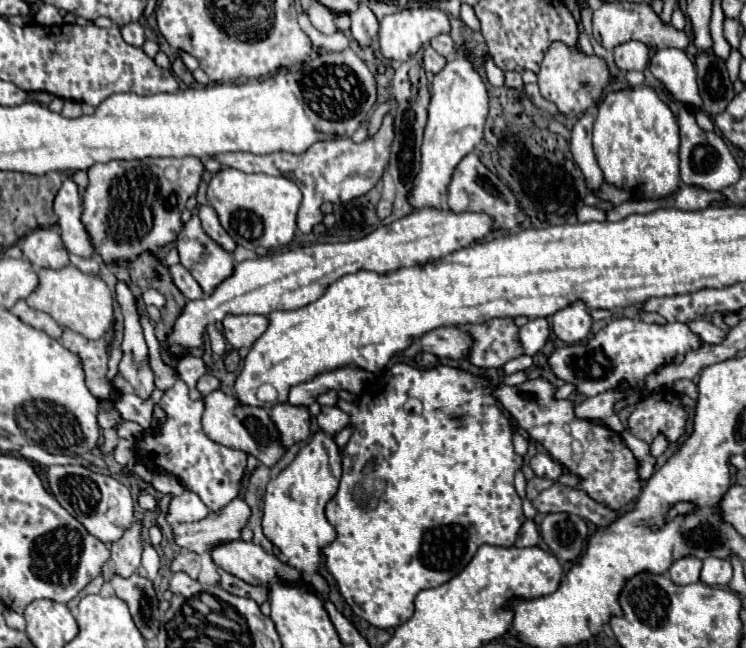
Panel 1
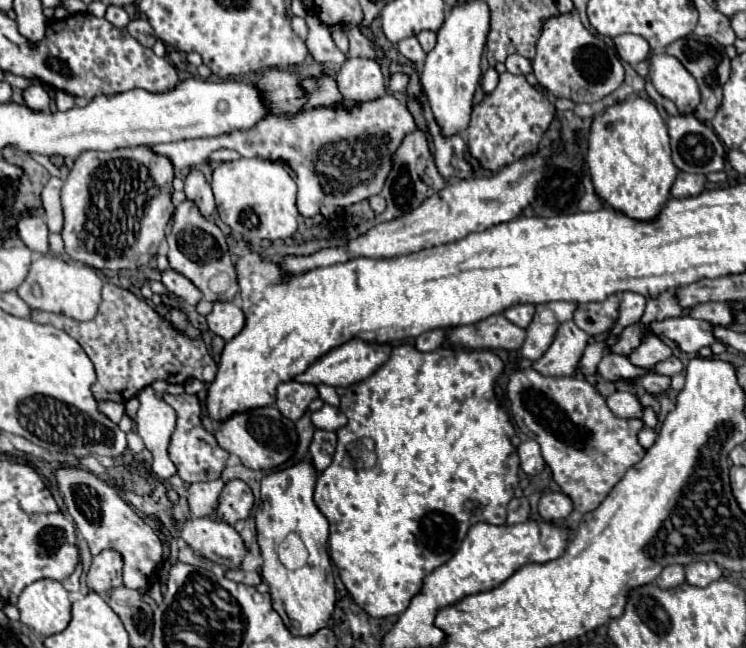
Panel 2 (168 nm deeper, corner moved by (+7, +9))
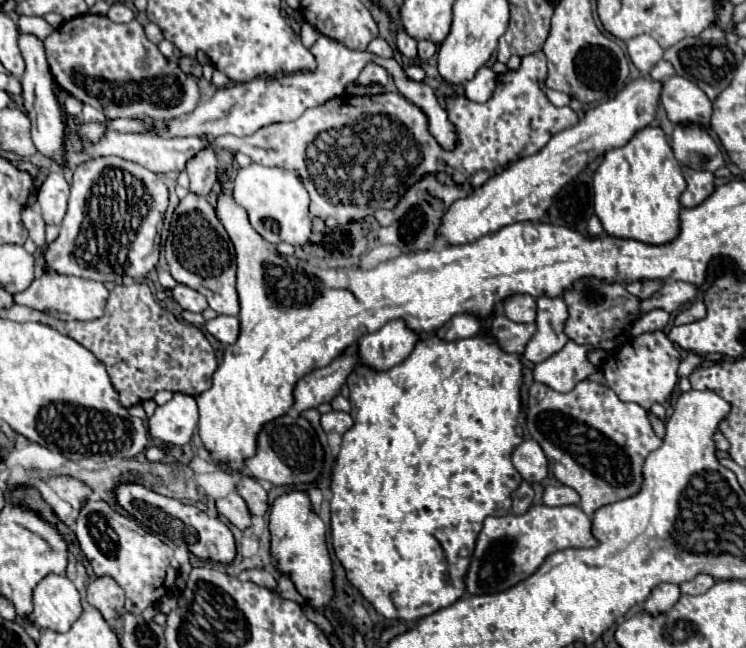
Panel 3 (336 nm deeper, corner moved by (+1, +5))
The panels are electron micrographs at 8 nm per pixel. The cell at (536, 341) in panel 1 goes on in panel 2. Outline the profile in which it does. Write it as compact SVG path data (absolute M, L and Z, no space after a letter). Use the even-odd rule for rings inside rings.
M515 304L515 306L511 306L511 308L507 308L503 312L503 316L507 320L511 320L513 324L517 324L521 328L527 328L529 326L533 314L535 314L535 306L533 304Z

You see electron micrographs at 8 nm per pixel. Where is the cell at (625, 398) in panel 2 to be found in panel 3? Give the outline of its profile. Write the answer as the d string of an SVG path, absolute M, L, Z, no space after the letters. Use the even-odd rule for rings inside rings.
M663 330L643 332L637 338L631 338L631 342L625 342L617 356L611 354L603 364L603 374L607 380L607 386L619 396L621 402L635 402L649 410L655 402L663 402L673 392L679 376L677 368L681 364L681 352L675 348L675 344L663 334Z

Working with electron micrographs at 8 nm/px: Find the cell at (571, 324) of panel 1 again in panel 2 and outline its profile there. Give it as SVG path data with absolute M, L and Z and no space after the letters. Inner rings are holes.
M569 320L559 326L557 338L539 360L521 359L519 367L533 368L543 376L553 376L553 378L573 376L579 368L587 342L589 342L589 336L583 330L579 330L573 320Z

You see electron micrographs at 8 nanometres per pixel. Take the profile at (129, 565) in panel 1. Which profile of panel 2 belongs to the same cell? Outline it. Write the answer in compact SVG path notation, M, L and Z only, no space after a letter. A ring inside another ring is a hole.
M103 550L93 558L93 564L87 572L89 590L103 596L121 584L121 556L115 550Z

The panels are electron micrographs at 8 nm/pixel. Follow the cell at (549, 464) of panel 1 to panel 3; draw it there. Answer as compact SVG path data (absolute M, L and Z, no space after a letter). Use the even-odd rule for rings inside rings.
M525 440L513 450L513 466L519 470L523 480L541 482L549 472L549 462L535 440Z

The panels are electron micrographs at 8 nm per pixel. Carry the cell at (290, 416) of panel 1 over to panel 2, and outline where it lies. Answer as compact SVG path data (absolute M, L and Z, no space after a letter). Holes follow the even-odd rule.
M283 382L277 388L277 408L281 410L281 414L285 414L285 418L293 418L293 422L297 422L303 412L307 410L309 402L313 398L317 398L317 388L313 384L301 384L301 382Z

